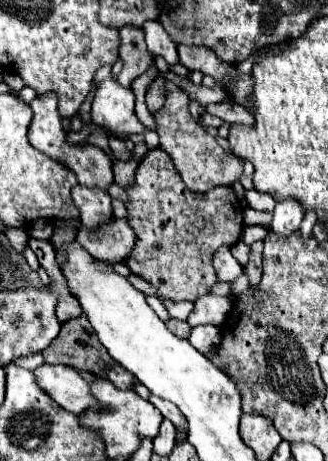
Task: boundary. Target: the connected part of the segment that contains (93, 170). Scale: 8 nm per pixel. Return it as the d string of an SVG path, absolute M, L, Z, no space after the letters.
M46 93L46 95L38 95L32 103L30 103L32 111L34 111L34 119L28 131L28 139L30 143L42 151L44 155L64 163L68 169L72 169L78 177L78 183L86 185L86 187L102 187L108 189L108 185L114 181L112 177L112 159L110 155L106 155L106 151L102 151L100 147L94 145L74 145L68 141L68 131L62 125L62 117L58 113L58 95L56 93Z

